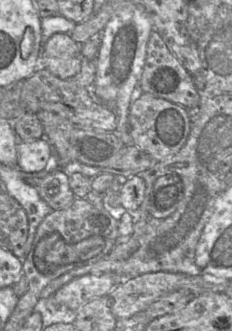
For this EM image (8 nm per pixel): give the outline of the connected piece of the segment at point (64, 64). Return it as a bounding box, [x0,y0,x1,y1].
[38,33,82,79]

